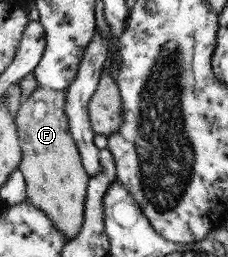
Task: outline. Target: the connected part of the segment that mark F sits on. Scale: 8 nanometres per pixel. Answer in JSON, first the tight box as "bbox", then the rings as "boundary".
{"bbox":[16,86,91,241],"boundary":[[[39,86],[22,102],[16,117],[22,148],[18,168],[26,179],[27,200],[47,213],[70,241],[85,223],[86,191],[91,175],[86,172],[78,145],[70,133],[65,91]]]}

